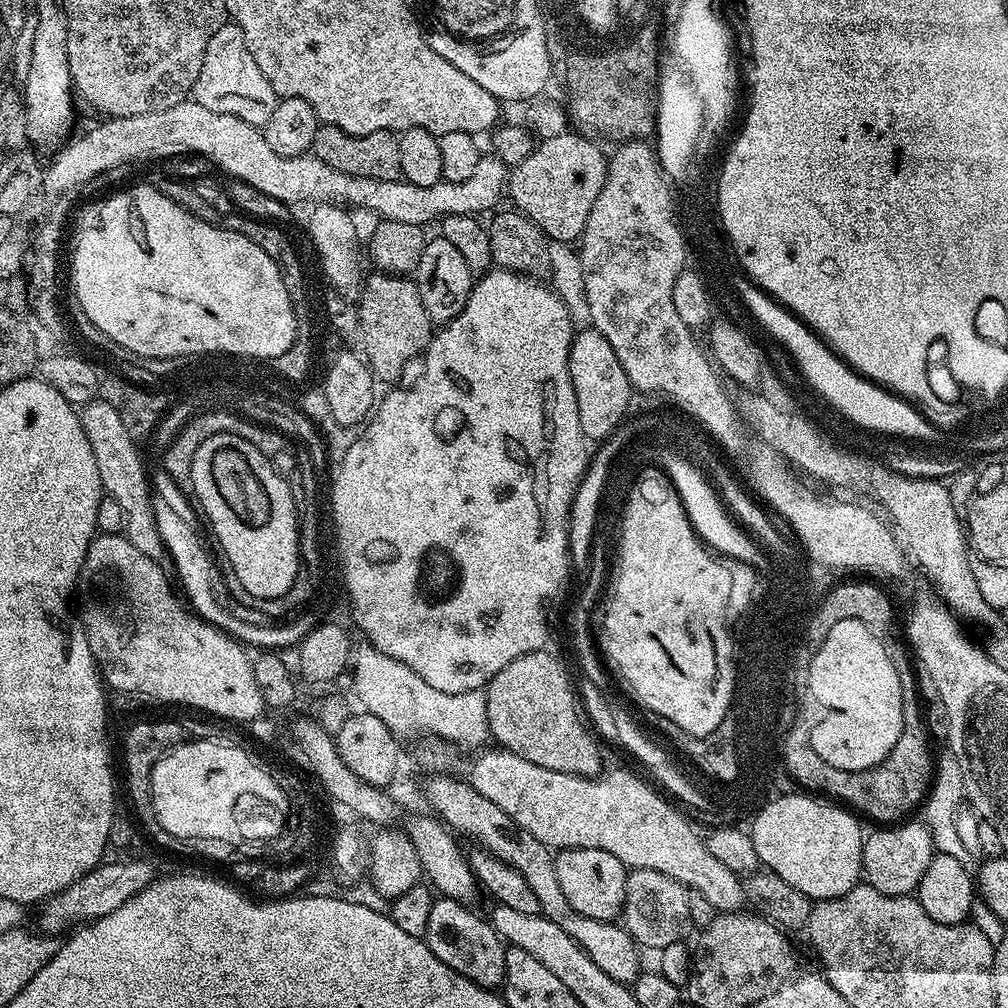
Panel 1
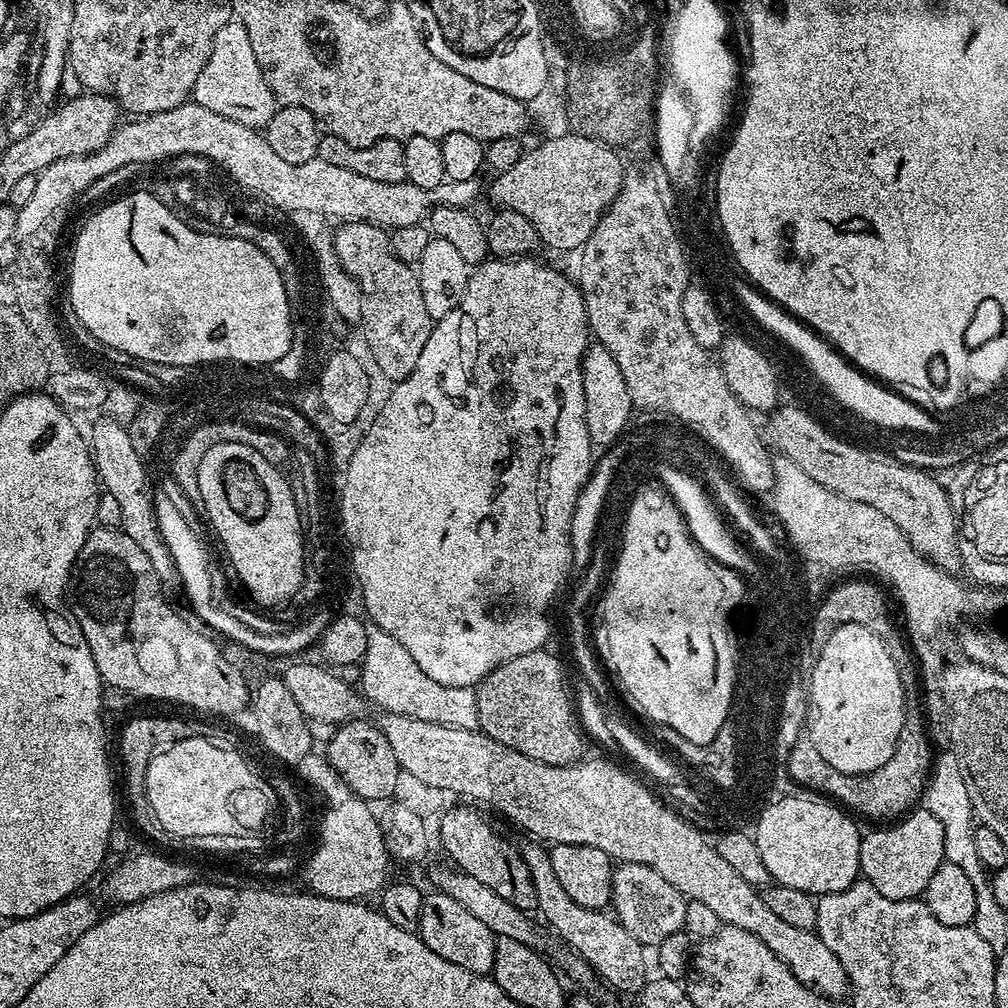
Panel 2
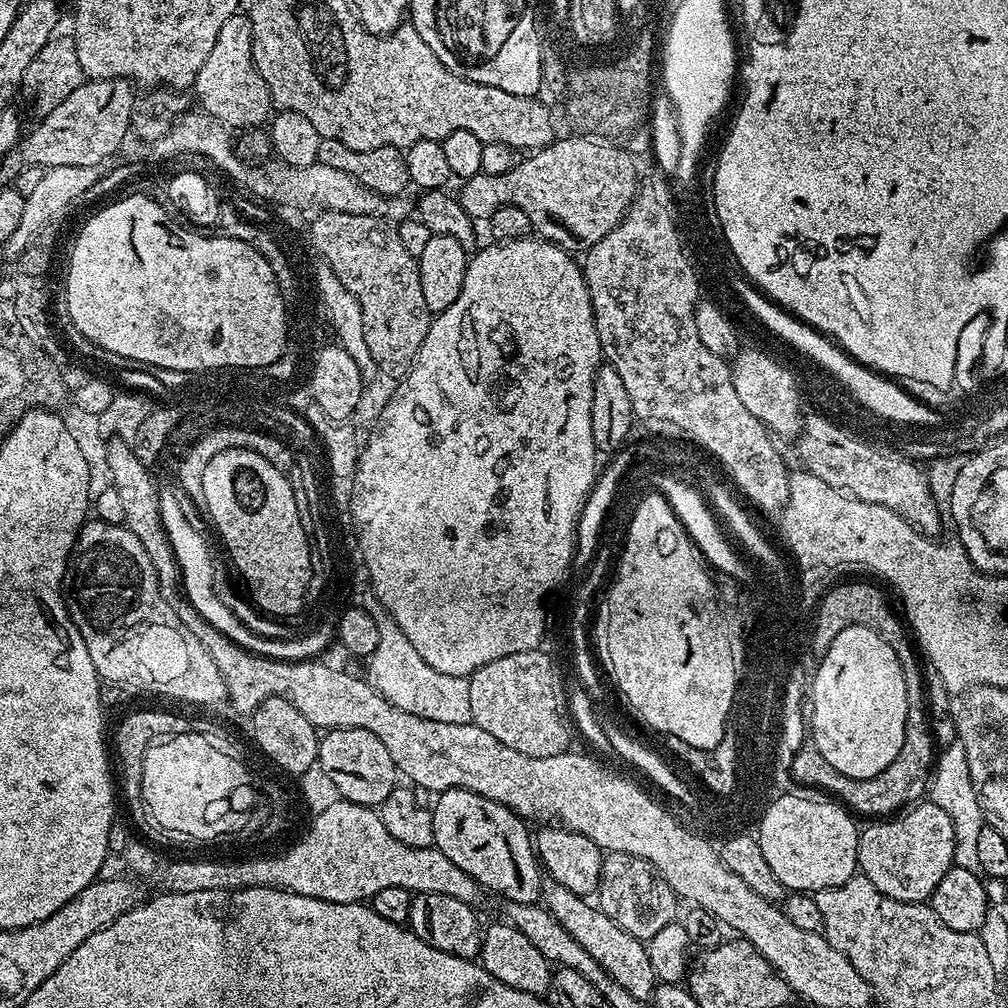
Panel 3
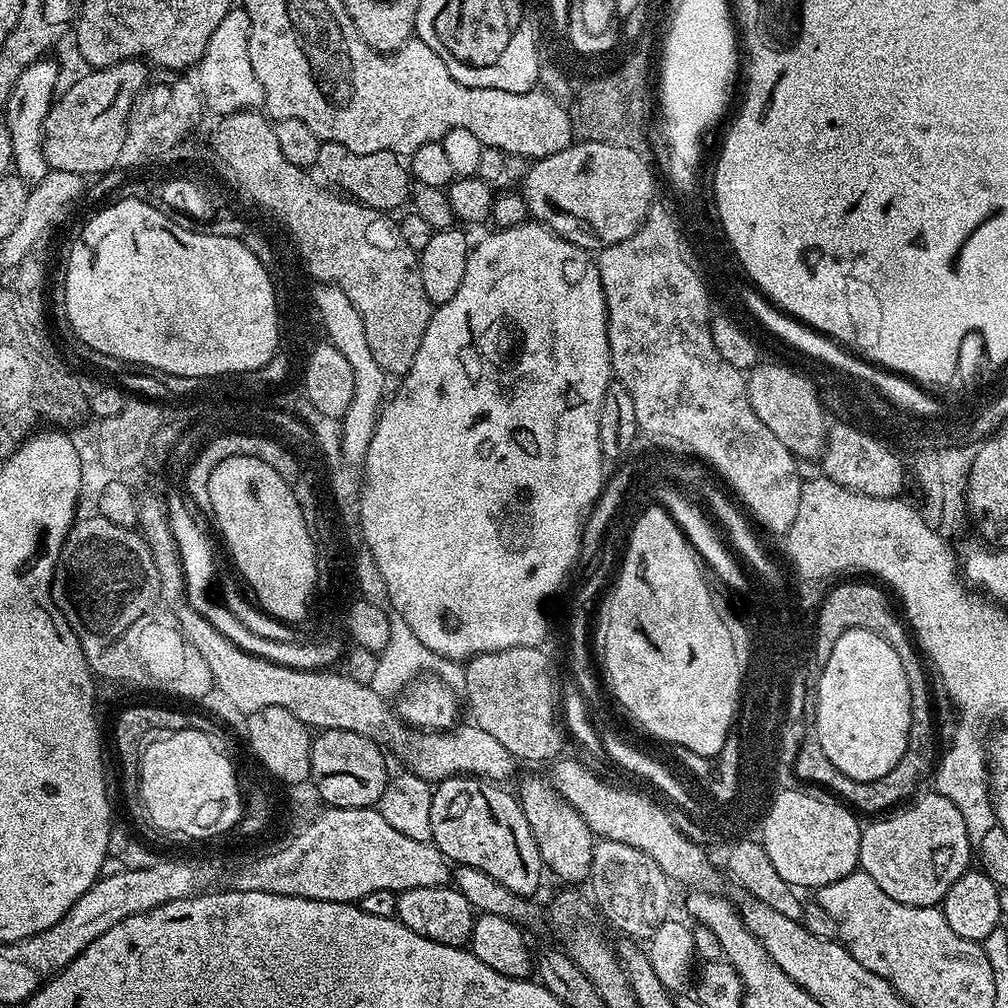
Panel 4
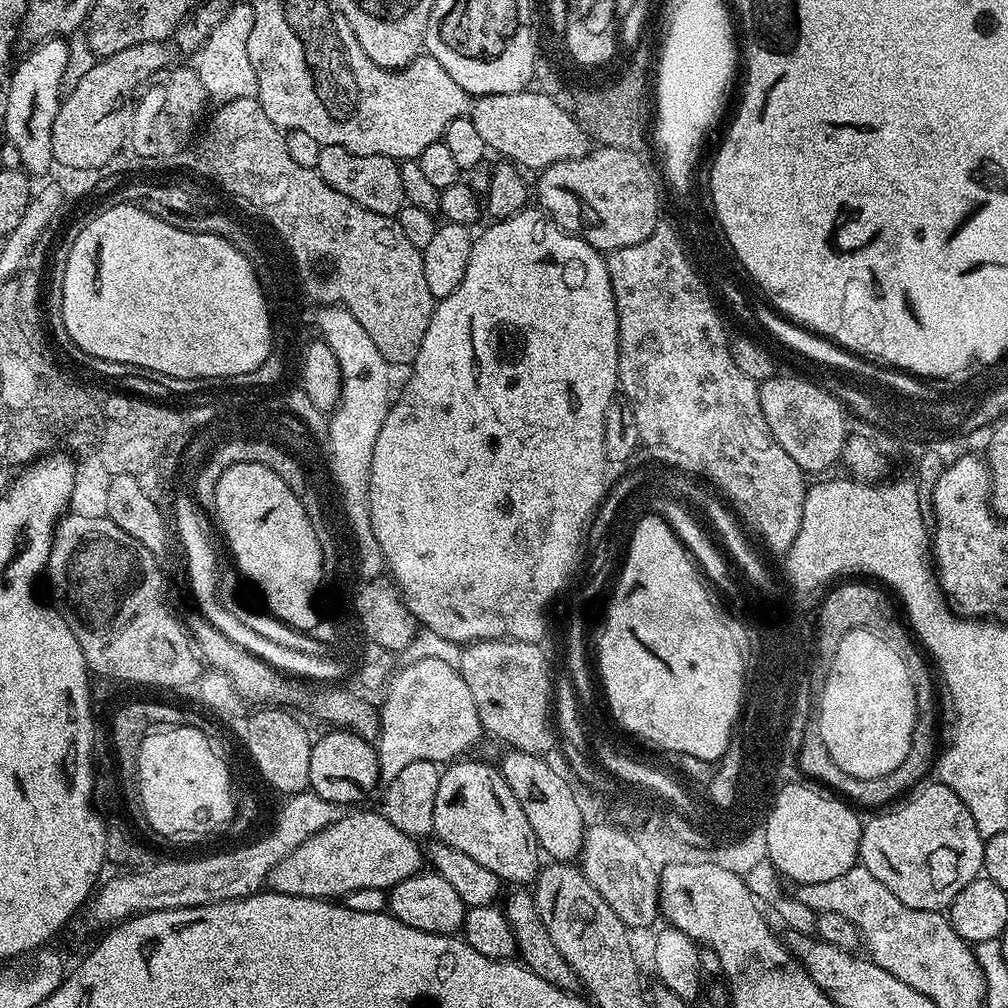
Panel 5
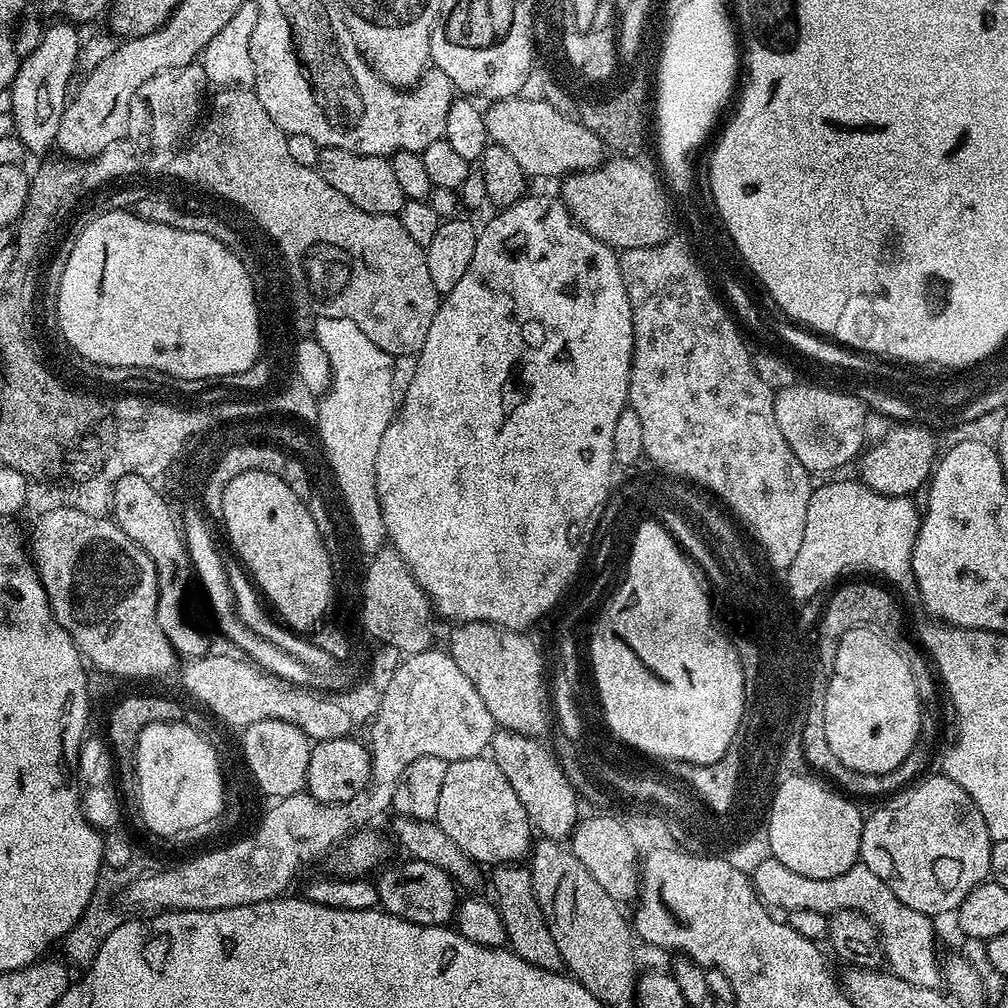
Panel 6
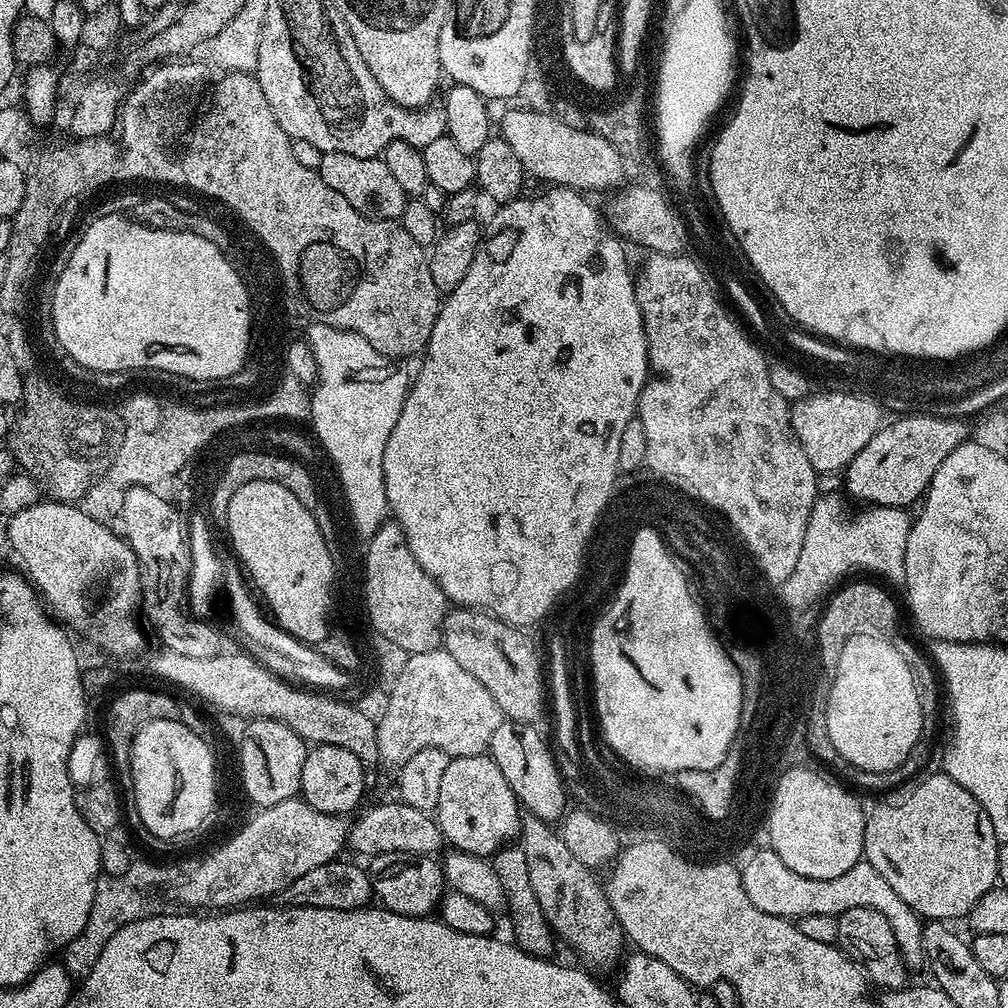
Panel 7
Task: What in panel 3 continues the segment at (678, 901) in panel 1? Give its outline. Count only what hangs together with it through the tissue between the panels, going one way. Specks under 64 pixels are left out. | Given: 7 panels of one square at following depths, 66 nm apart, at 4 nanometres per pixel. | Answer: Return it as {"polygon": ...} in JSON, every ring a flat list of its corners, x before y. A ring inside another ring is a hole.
{"polygon":[[609,852,602,862,600,887,598,889,598,907,603,910,626,934,634,934,634,938,649,942,658,930,665,929,677,919,676,904,678,897,676,891,662,878,660,871,646,858,638,858,634,854]]}

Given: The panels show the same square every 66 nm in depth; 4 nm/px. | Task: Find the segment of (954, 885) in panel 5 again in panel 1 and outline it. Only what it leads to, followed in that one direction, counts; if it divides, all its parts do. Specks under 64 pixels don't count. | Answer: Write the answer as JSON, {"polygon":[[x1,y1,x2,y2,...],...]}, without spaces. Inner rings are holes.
{"polygon":[[908,823,884,826,879,829,881,832,869,831,864,842,863,879,871,888,887,896,907,896,915,893,922,882,922,874,926,874,926,866,930,866,934,855,932,836,928,832,927,824]]}

